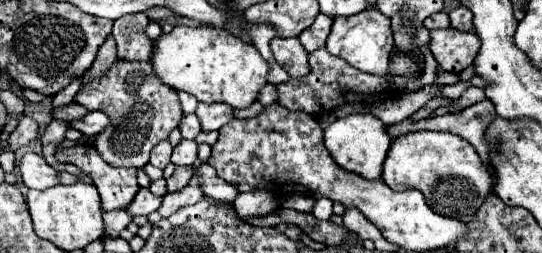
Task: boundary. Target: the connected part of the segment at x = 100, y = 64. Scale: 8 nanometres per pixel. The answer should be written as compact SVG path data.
M110 35L110 37L102 43L102 47L98 49L98 55L96 55L92 67L88 69L88 73L84 75L82 83L88 83L88 79L94 79L96 75L100 77L100 75L106 71L106 67L110 67L114 61L116 61L116 41L114 41L112 35Z

